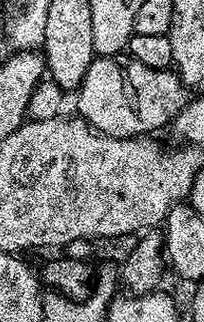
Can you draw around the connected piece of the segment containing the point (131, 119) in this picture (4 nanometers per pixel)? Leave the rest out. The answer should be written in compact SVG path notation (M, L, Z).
M128 54L120 56L97 56L91 62L80 88L75 93L77 99L76 115L92 126L103 136L115 136L118 140L128 136L149 136L159 128L172 125L173 119L185 109L187 85L181 81L176 71L169 68L143 66Z

